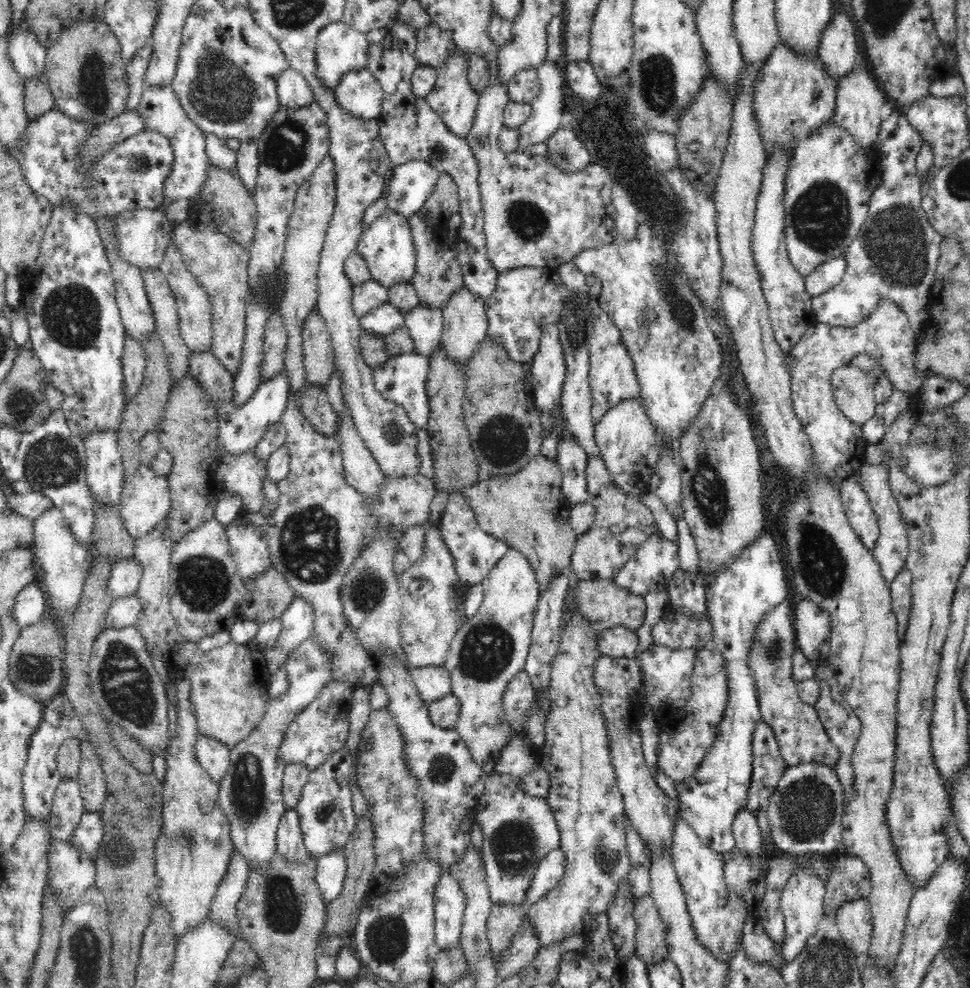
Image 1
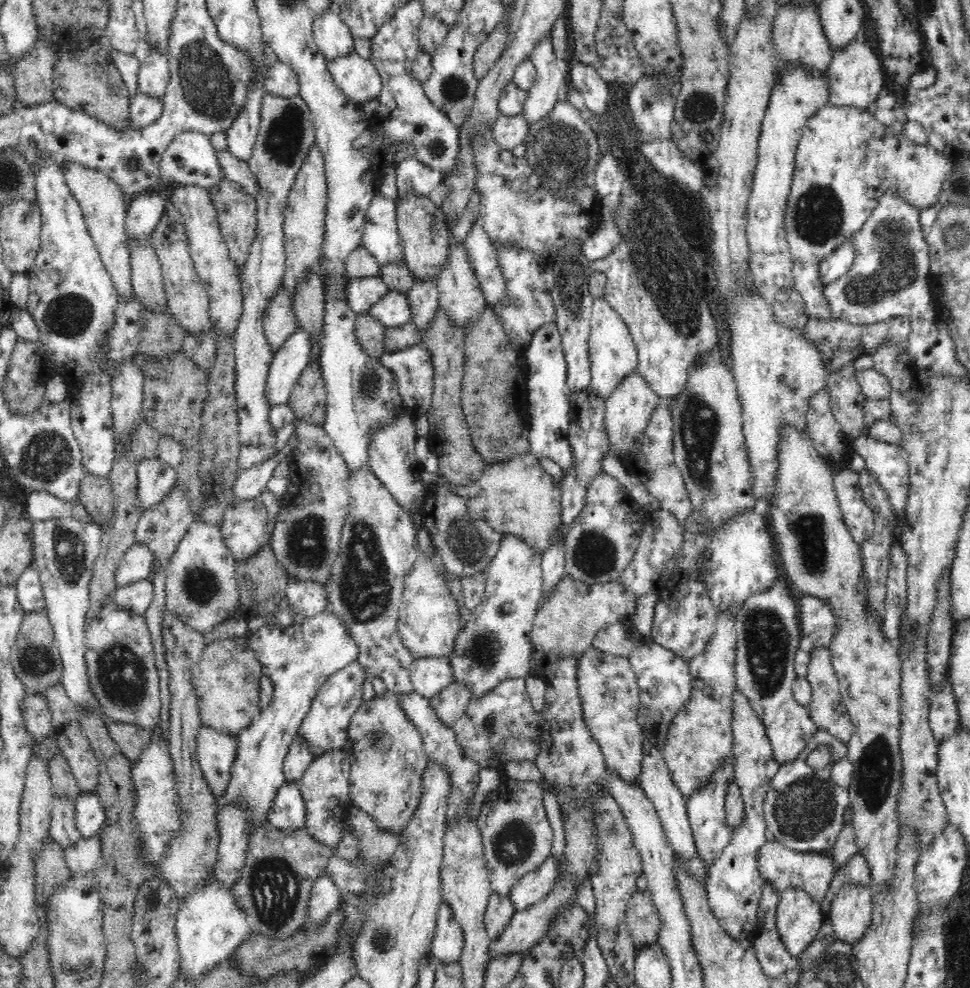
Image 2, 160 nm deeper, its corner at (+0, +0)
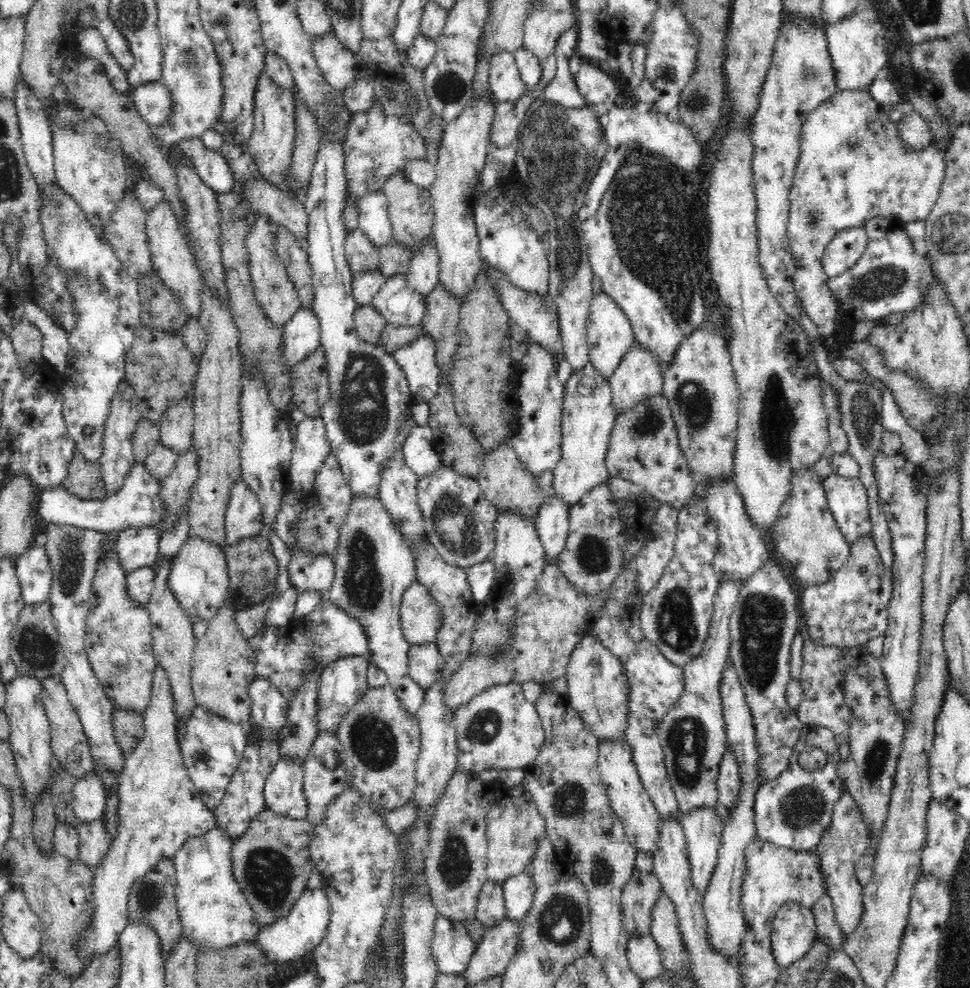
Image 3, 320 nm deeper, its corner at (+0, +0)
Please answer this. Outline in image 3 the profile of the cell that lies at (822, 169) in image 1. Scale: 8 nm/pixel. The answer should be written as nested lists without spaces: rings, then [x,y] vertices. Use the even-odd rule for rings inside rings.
[[[842,90],[819,104],[803,120],[801,126],[800,154],[789,194],[790,210],[787,232],[796,270],[793,283],[798,298],[810,319],[824,338],[835,334],[836,300],[828,286],[828,275],[823,269],[826,245],[834,234],[852,227],[864,227],[872,218],[892,218],[901,222],[925,220],[934,208],[946,165],[944,152],[934,145],[926,150],[904,150],[897,136],[897,127],[869,90]]]

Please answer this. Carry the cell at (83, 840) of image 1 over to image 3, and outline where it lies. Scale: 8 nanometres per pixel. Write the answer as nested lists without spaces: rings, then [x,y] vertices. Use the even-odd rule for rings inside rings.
[[[95,770],[76,778],[72,796],[72,808],[79,823],[103,818],[107,800],[106,789]]]

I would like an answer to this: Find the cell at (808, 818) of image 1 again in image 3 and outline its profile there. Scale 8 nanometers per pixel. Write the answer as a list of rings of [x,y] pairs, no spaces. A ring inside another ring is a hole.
[[[804,725],[786,770],[778,778],[760,785],[756,791],[753,821],[757,839],[789,849],[813,851],[831,823],[834,803],[842,794],[843,782],[837,771],[840,760],[839,744],[832,730],[820,725]],[[806,748],[824,750],[827,764],[812,772],[804,769],[798,763],[798,756]]]

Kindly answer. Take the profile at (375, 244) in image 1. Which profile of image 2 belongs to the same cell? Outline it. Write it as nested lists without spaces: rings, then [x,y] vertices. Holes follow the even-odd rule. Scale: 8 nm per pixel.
[[[378,190],[369,202],[361,244],[380,263],[380,268],[389,262],[404,261],[396,213],[397,201]]]

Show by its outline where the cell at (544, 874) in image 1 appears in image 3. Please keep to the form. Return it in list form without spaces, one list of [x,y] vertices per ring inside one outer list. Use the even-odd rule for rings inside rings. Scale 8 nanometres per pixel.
[[[529,871],[512,875],[502,884],[503,897],[505,898],[506,919],[520,921],[530,908],[536,892],[536,885]]]

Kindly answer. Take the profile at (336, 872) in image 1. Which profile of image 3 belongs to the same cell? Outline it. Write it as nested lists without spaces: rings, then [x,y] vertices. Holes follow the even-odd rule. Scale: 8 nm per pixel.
[[[320,886],[314,890],[307,888],[300,898],[296,899],[294,908],[288,911],[288,916],[262,927],[253,942],[263,953],[263,957],[273,964],[293,962],[313,952],[322,943],[327,934],[330,920],[331,905],[323,888]]]

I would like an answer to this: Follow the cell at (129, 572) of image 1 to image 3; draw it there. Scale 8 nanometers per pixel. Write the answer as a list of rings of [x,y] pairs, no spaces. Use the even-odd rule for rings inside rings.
[[[152,525],[128,527],[119,531],[115,544],[120,565],[127,574],[152,567],[158,559],[160,531]]]

